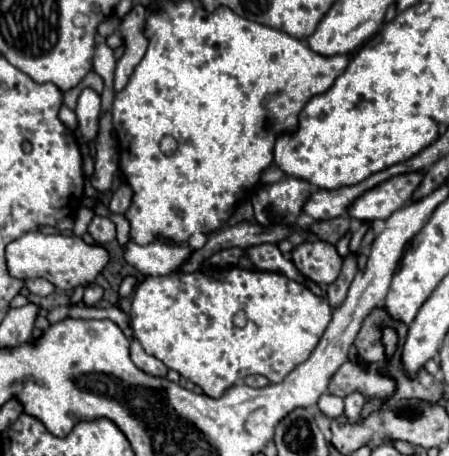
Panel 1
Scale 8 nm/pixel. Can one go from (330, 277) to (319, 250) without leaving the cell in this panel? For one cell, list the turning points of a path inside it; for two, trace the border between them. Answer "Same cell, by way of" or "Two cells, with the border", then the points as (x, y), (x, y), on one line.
Same cell, by way of (326, 261)

